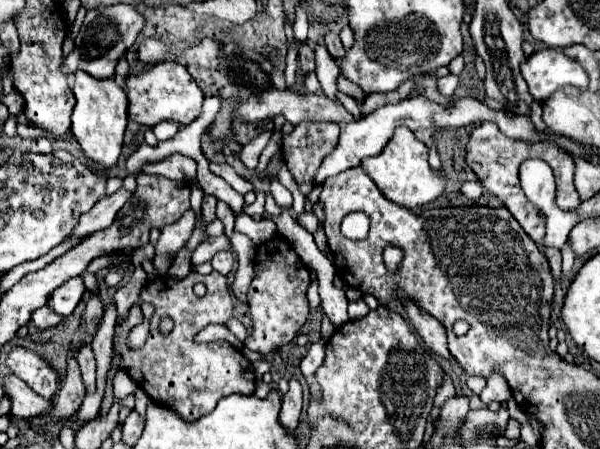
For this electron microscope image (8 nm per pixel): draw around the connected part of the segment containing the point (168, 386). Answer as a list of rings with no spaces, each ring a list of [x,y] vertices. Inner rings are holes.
[[[215,270],[207,276],[201,276],[197,272],[191,272],[187,278],[183,280],[177,280],[177,278],[171,278],[171,276],[159,276],[151,282],[147,282],[143,288],[141,288],[141,302],[139,304],[133,304],[129,314],[121,320],[121,324],[115,328],[115,350],[119,352],[121,356],[121,362],[119,362],[119,368],[117,370],[125,370],[135,384],[141,384],[141,388],[155,400],[155,402],[173,402],[177,400],[177,414],[185,420],[195,420],[199,418],[201,414],[207,414],[215,408],[215,404],[225,398],[225,396],[231,396],[231,394],[253,394],[255,390],[255,374],[253,374],[253,366],[251,362],[239,352],[235,350],[227,340],[217,340],[217,342],[209,342],[209,344],[199,344],[195,340],[197,332],[203,330],[205,326],[209,324],[227,324],[227,320],[233,316],[233,298],[231,298],[231,292],[229,292],[229,286],[227,286],[227,276],[221,276],[217,274]],[[197,282],[203,282],[207,286],[207,294],[205,296],[195,296],[193,292],[193,286]],[[141,302],[151,302],[155,306],[155,314],[151,316],[151,330],[149,330],[149,336],[147,336],[147,342],[141,350],[129,350],[127,348],[127,332],[141,324],[143,322],[143,312],[141,312]],[[163,316],[169,316],[173,320],[173,330],[163,336],[159,332],[159,324],[161,324],[161,318]]]

